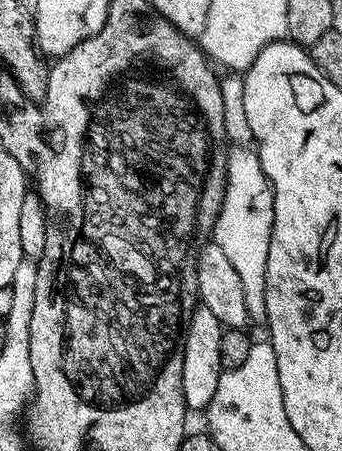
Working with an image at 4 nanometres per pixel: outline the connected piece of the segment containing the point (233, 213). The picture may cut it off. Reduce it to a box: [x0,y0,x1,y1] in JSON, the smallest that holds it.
[213,148,273,321]

